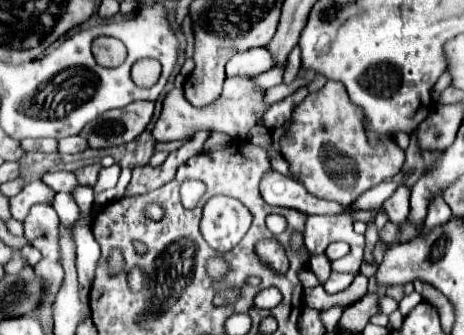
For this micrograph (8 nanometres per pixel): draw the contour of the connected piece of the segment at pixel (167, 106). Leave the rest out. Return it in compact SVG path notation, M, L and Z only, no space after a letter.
M227 78L227 84L219 96L219 100L215 100L211 106L203 106L203 108L195 108L183 95L182 88L173 88L163 102L163 112L159 116L159 120L155 122L151 134L155 138L155 142L169 142L169 140L181 140L181 138L189 138L195 132L227 132L231 134L235 140L243 140L247 138L247 132L253 128L255 124L255 112L265 112L263 106L263 90L255 90L255 84L251 82L251 78Z

